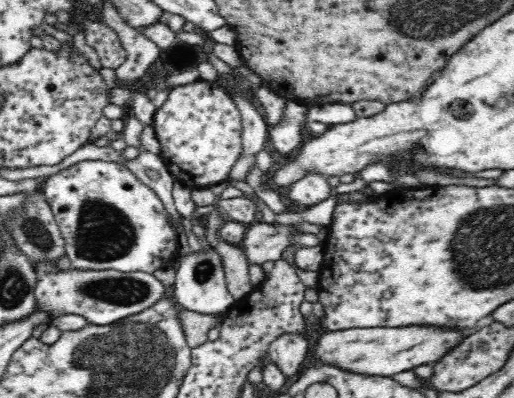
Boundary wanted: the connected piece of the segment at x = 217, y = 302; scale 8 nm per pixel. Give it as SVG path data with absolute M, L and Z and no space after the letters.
M213 244L180 257L176 270L174 299L181 308L203 315L225 313L235 302L226 287L226 277L219 252Z

